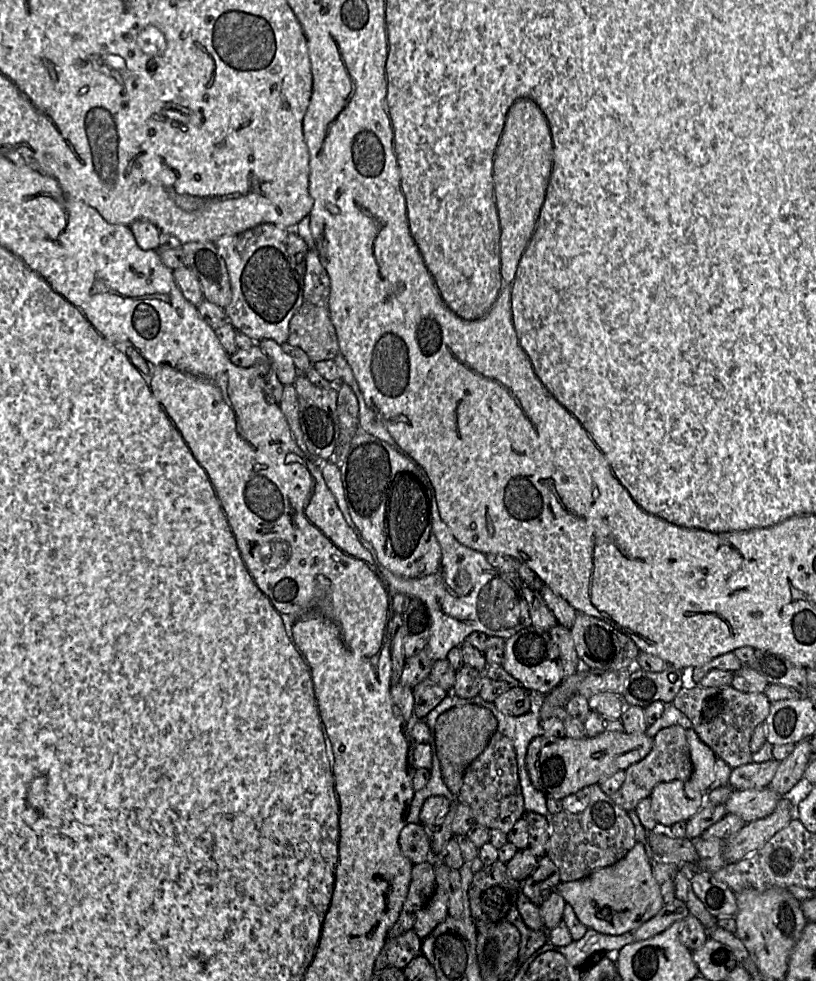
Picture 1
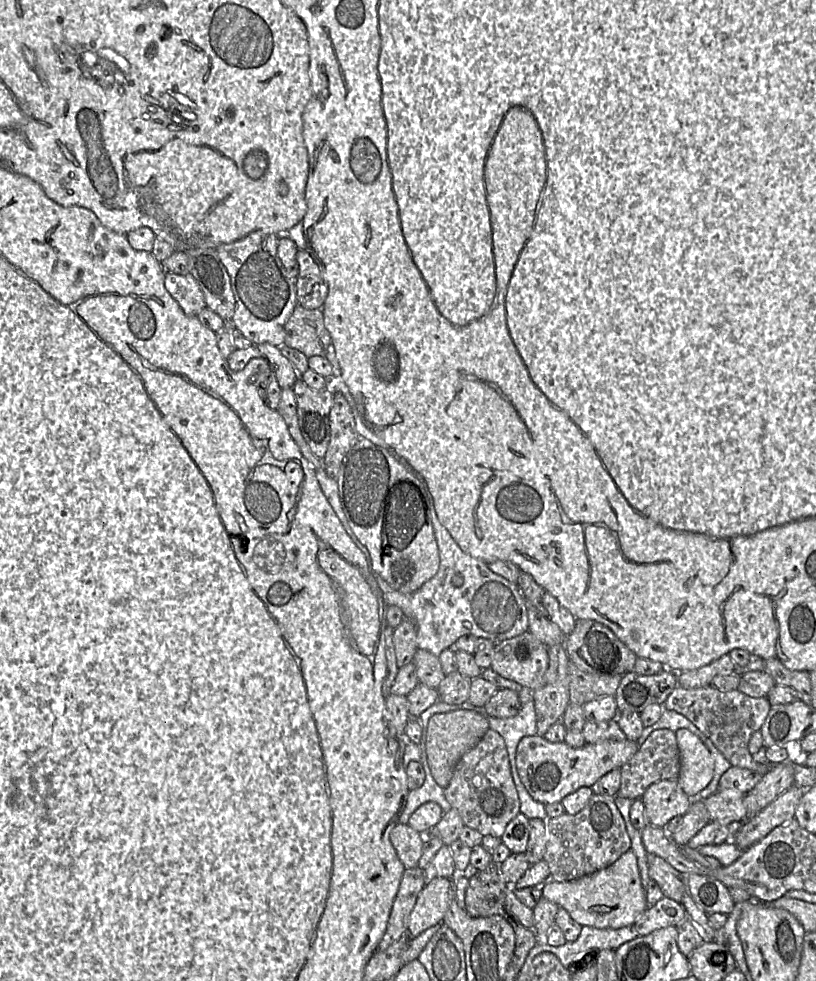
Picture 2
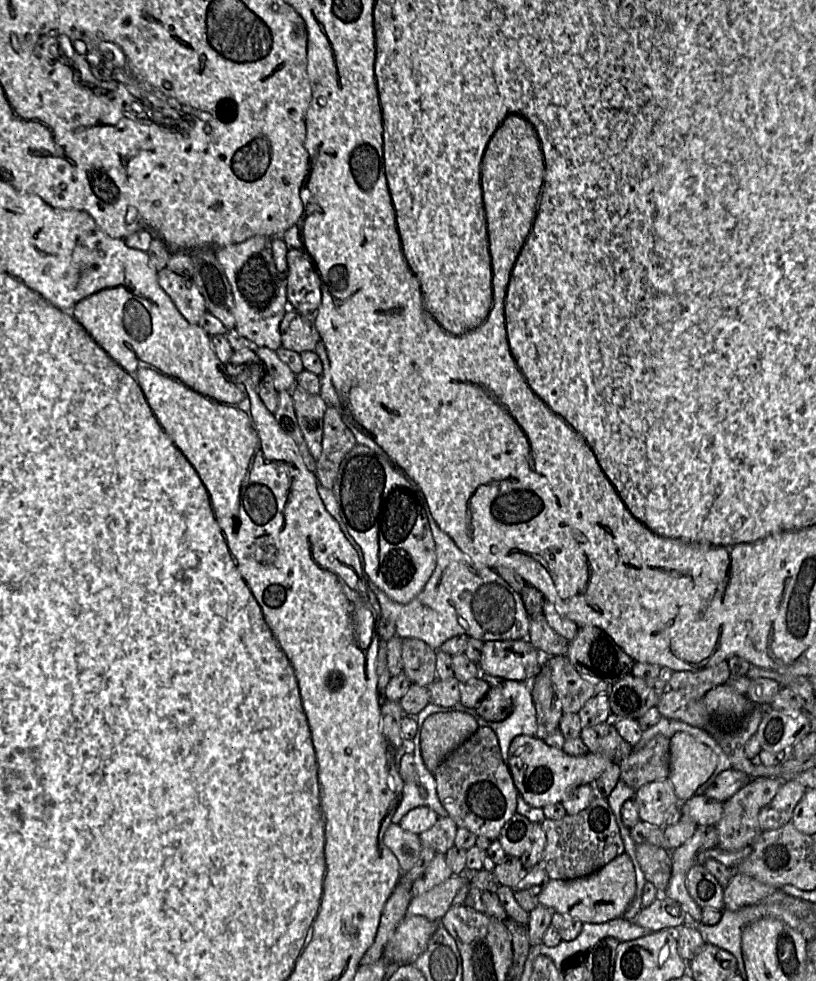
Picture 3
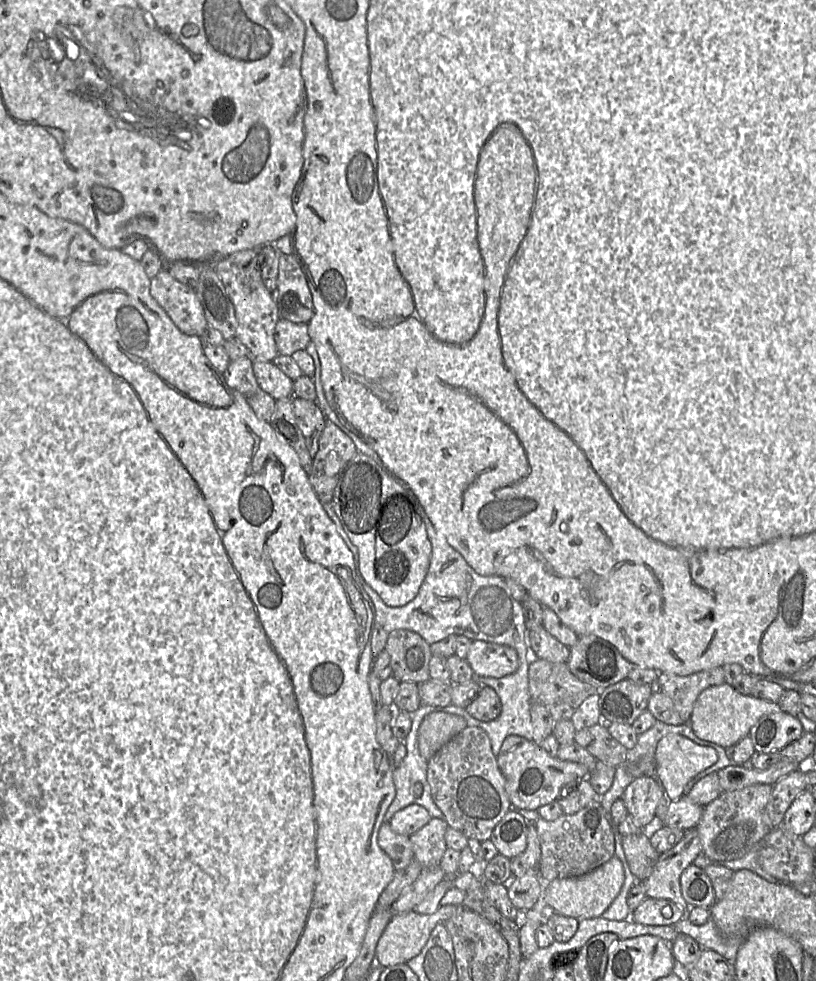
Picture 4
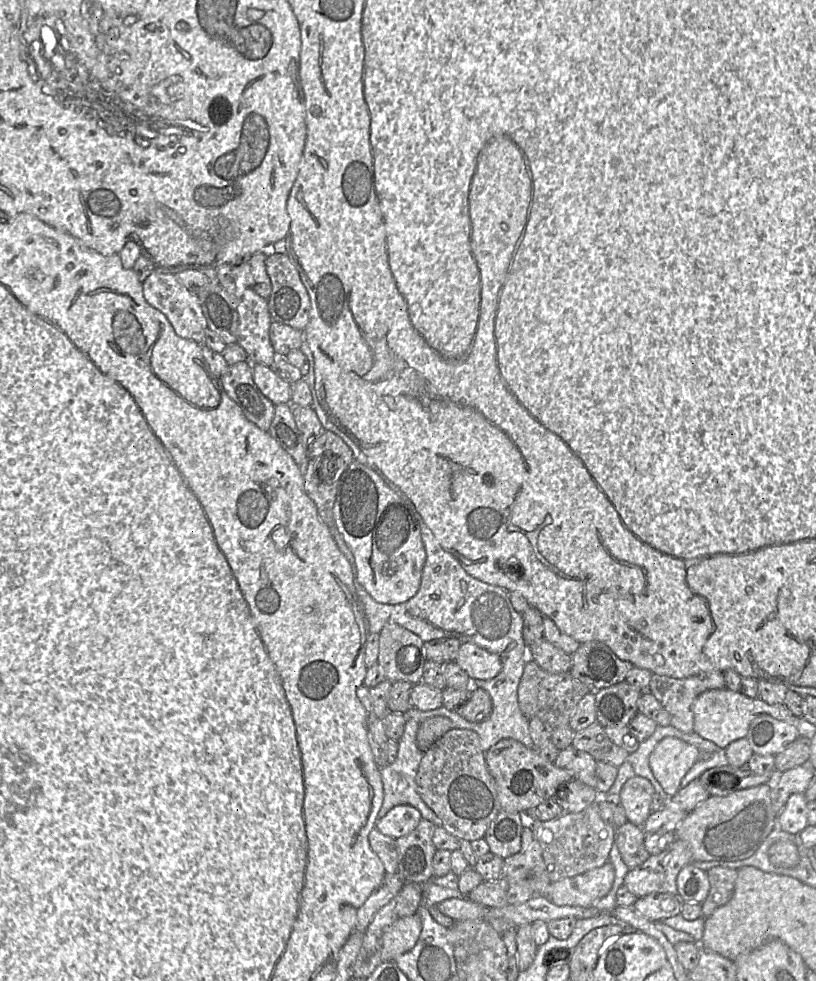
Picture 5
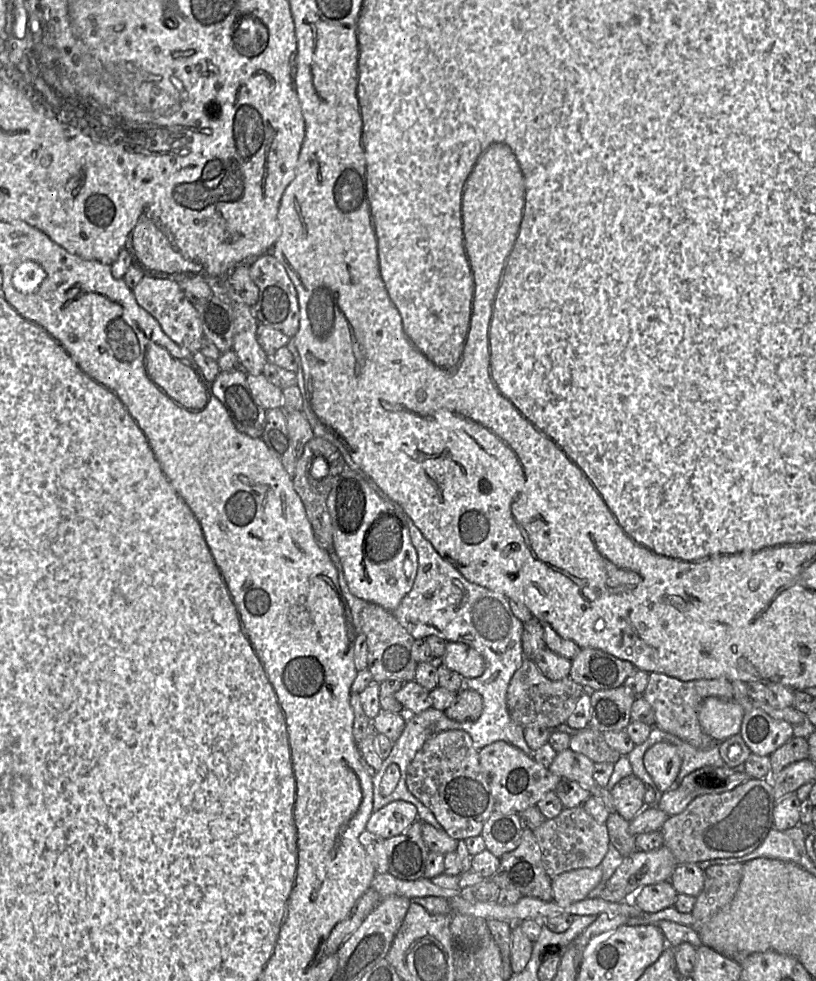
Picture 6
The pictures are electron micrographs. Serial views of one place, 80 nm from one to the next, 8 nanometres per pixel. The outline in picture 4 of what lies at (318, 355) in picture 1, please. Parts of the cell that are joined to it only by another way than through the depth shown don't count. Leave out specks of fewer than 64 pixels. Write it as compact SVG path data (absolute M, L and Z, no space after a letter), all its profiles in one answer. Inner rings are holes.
M285 319L277 321L274 339L278 354L289 356L305 349L311 342L307 323L294 323Z

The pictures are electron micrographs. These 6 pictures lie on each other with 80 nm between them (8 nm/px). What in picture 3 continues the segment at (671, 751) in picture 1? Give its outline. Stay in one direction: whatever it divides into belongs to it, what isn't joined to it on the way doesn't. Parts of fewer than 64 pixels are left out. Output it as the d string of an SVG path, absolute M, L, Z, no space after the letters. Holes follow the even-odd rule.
M664 735L654 736L643 748L632 751L619 763L620 779L634 790L654 781L665 780L670 772L670 738Z

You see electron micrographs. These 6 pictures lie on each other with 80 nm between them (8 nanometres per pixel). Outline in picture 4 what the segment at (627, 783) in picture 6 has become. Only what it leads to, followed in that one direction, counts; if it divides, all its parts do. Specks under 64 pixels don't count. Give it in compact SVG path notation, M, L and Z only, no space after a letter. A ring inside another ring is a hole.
M641 776L632 780L620 799L635 823L650 829L657 825L656 808L664 796L664 790L656 777Z

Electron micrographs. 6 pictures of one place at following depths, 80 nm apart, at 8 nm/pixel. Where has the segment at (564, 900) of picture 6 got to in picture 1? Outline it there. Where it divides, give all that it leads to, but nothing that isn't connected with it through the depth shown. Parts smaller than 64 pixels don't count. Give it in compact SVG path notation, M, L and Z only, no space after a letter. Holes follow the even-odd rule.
M638 842L615 864L599 868L579 880L561 881L554 891L573 907L578 919L588 929L608 935L635 932L665 904L660 886L653 876L652 861L644 845Z

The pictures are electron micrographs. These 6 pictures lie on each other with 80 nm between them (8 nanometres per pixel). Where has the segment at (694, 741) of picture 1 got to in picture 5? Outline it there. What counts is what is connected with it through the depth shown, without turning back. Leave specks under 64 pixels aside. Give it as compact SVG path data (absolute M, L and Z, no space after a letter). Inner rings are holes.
M674 737L662 739L649 756L649 765L656 780L669 798L684 788L681 781L700 760L699 750Z

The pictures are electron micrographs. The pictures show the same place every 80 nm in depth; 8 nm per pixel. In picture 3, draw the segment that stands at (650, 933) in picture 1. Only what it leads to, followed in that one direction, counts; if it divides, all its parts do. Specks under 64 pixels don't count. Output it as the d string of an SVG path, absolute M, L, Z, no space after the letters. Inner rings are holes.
M659 896L651 905L642 908L633 922L652 932L658 932L677 929L684 925L685 918L686 912L678 902Z

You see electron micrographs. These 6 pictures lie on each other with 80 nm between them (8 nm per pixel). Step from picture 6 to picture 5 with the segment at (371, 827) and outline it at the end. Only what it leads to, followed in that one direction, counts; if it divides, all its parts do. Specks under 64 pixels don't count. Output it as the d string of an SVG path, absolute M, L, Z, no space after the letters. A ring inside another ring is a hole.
M400 804L390 809L384 816L378 817L375 829L383 835L399 838L412 832L422 816L419 810L408 804Z

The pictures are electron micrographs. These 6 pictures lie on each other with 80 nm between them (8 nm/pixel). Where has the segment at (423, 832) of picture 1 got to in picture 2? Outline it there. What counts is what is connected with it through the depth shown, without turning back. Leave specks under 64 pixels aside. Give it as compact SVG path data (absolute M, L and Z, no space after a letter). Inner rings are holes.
M398 823L390 832L390 841L406 869L418 866L422 855L424 836L408 824Z

